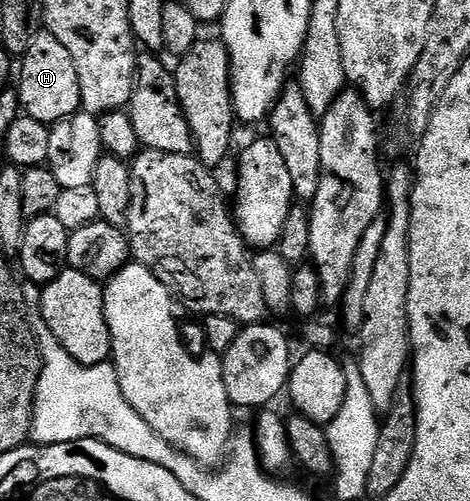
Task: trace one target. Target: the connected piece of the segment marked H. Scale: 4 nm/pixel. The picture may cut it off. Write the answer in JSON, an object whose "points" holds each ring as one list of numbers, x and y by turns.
{"points":[[39,32,32,40,26,54,21,55,22,79,16,83,18,99,22,102,25,117,53,124,71,118,82,110,80,80,76,76,76,64,68,56,68,48,48,32]]}

